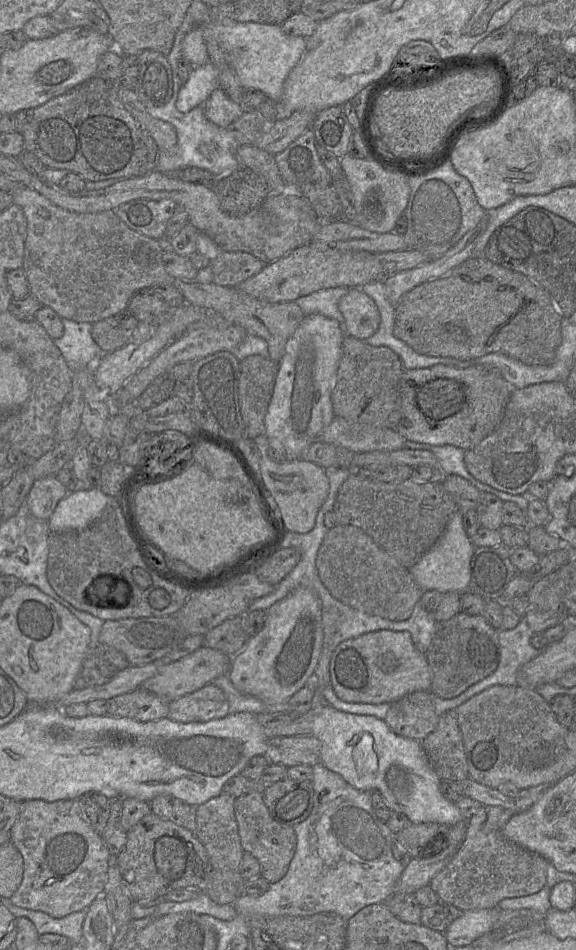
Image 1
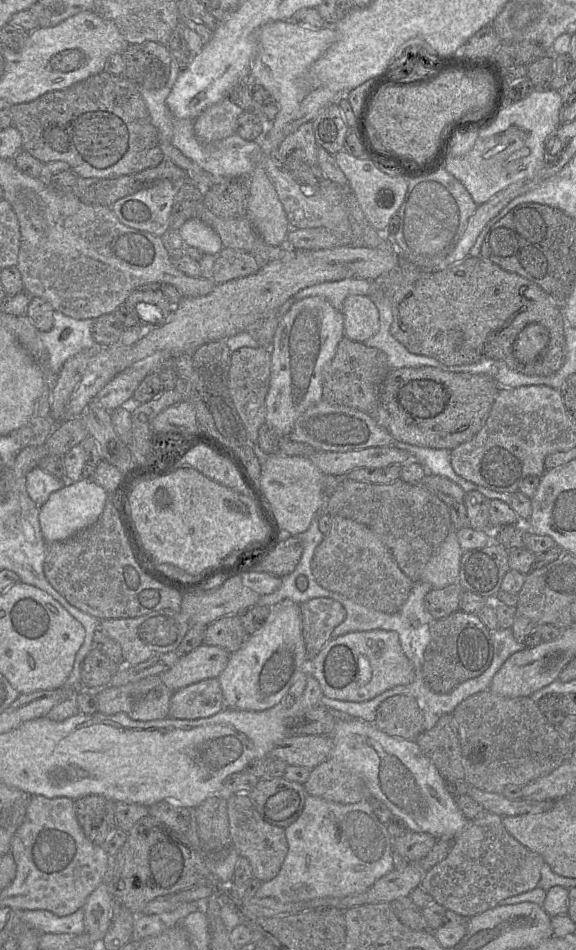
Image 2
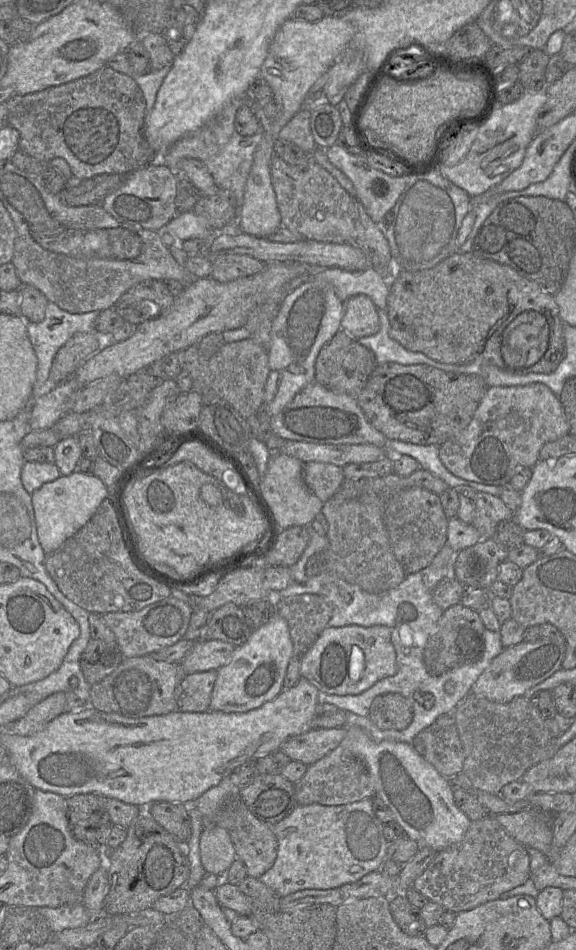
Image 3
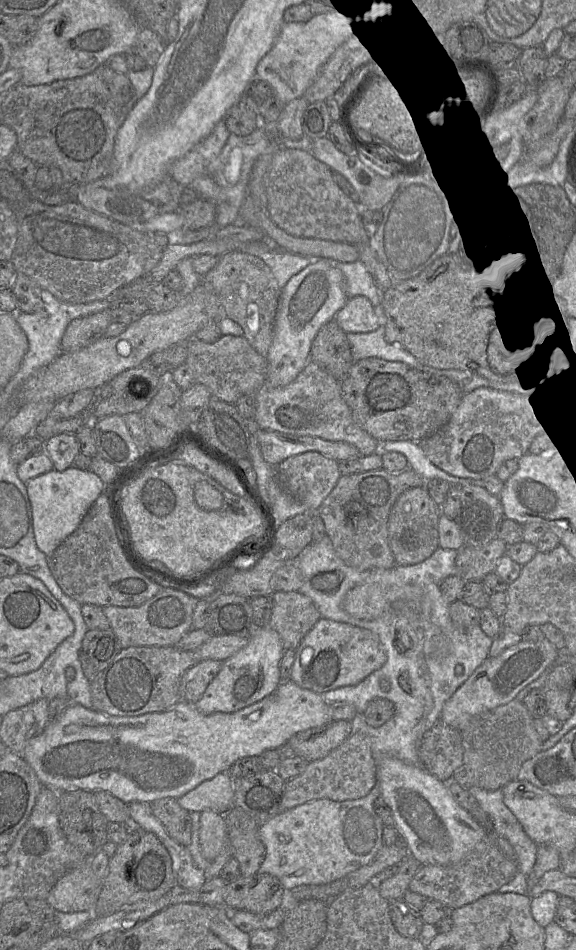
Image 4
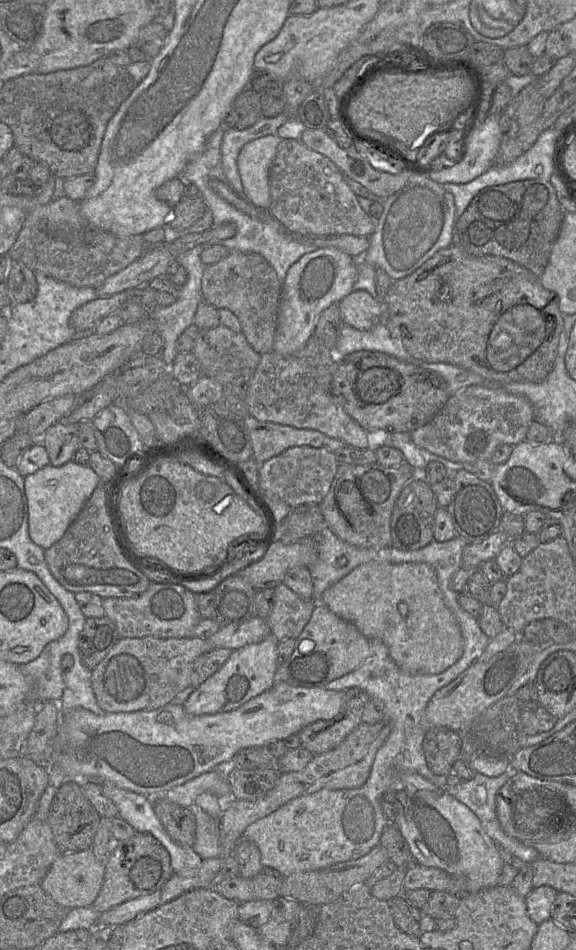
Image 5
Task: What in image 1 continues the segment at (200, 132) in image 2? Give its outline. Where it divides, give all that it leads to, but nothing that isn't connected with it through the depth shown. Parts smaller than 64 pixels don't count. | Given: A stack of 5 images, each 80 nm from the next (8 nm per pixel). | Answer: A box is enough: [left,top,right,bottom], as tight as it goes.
[204,88,244,128]

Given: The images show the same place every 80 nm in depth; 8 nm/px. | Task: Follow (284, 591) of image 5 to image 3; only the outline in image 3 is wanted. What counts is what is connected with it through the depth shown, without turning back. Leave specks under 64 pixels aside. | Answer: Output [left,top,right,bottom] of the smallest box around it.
[276,594,332,656]

